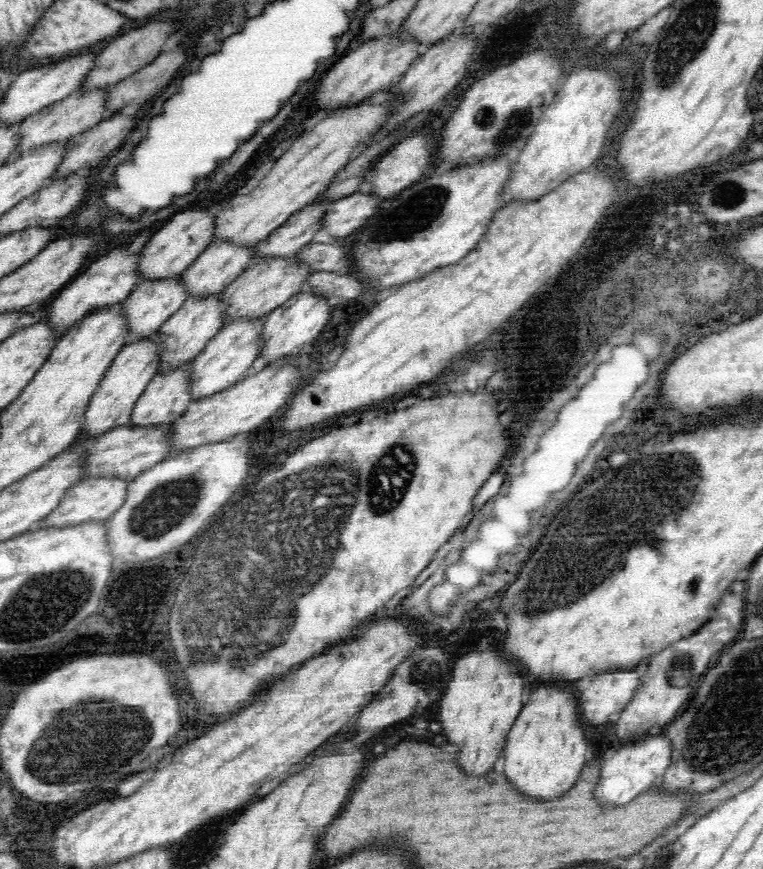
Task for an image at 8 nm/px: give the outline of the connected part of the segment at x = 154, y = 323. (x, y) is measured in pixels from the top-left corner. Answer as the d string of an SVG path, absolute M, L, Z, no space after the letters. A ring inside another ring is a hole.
M181 275L168 278L168 280L163 278L160 278L160 280L138 279L129 297L122 303L123 314L125 314L125 320L127 320L127 327L129 328L127 332L129 339L126 341L126 345L132 341L140 341L143 338L155 335L165 323L165 320L168 320L172 313L182 308L187 298Z

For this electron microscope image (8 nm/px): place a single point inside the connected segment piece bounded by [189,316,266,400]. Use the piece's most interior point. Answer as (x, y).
(231, 352)

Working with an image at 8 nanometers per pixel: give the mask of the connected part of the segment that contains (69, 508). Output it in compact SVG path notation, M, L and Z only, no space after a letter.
M88 476L77 484L68 487L66 494L61 496L60 504L35 528L66 528L76 524L90 523L92 520L109 519L123 504L127 495L127 480L117 476Z

